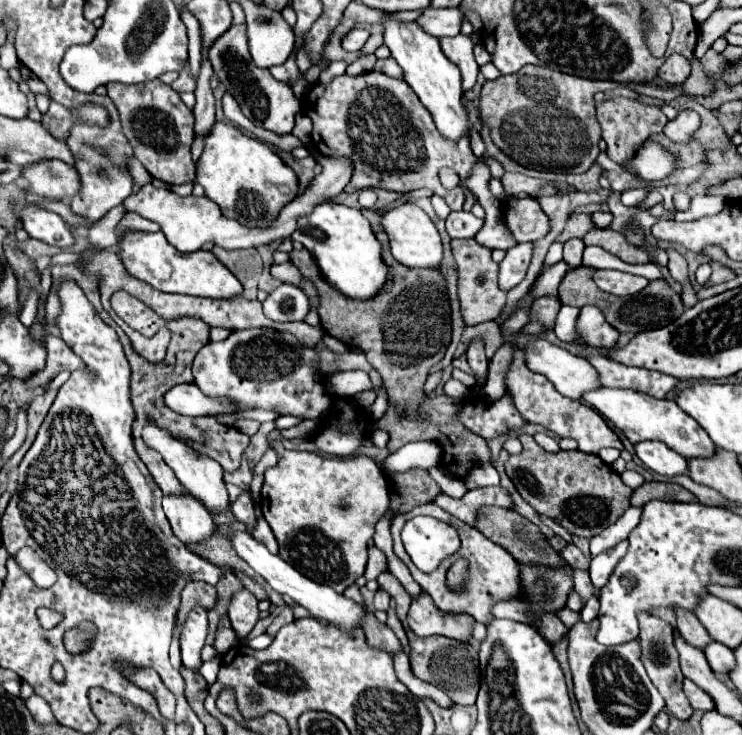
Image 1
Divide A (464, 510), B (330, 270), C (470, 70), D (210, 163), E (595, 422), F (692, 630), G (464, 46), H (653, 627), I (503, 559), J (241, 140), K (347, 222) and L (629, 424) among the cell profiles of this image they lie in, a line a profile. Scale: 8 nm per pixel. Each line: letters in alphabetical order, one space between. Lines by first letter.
A
B K
C G
D J
E
F
H
I
L

